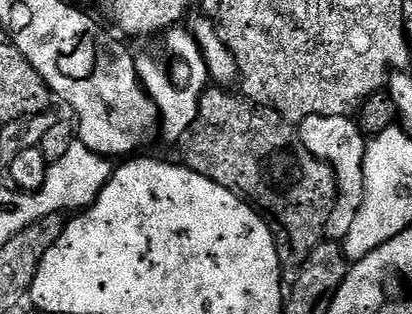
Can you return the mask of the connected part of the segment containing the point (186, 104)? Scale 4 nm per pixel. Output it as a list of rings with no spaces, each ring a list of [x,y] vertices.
[[[175,26],[165,33],[164,39],[170,48],[174,48],[174,56],[182,63],[182,68],[186,71],[186,81],[182,85],[178,85],[176,81],[170,77],[170,72],[158,60],[141,61],[140,75],[142,78],[142,86],[147,94],[152,98],[152,102],[158,108],[158,118],[160,121],[160,132],[166,135],[166,140],[170,144],[177,145],[184,138],[184,134],[188,130],[188,126],[192,126],[192,122],[196,122],[196,114],[200,106],[200,98],[202,93],[208,87],[210,75],[206,69],[206,63],[202,57],[202,51],[198,49],[198,43],[194,40],[193,31],[187,30],[185,27]]]

